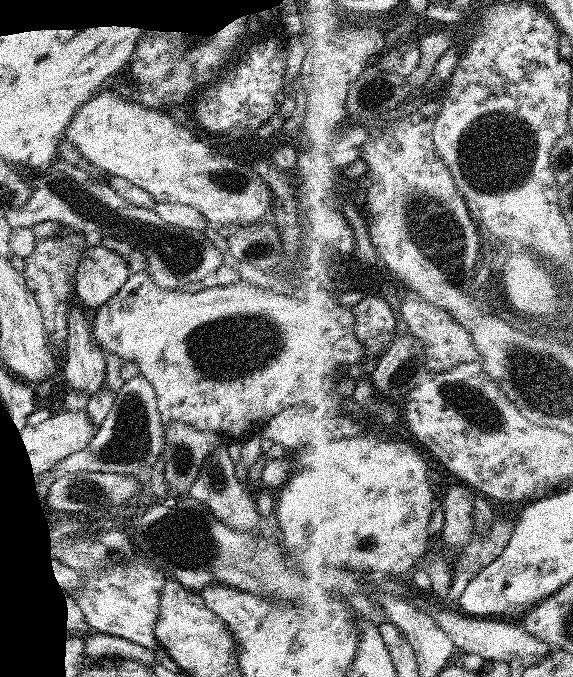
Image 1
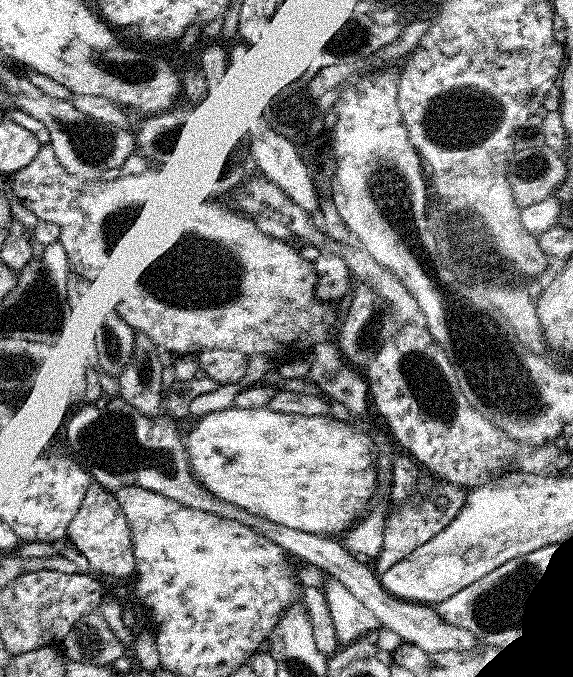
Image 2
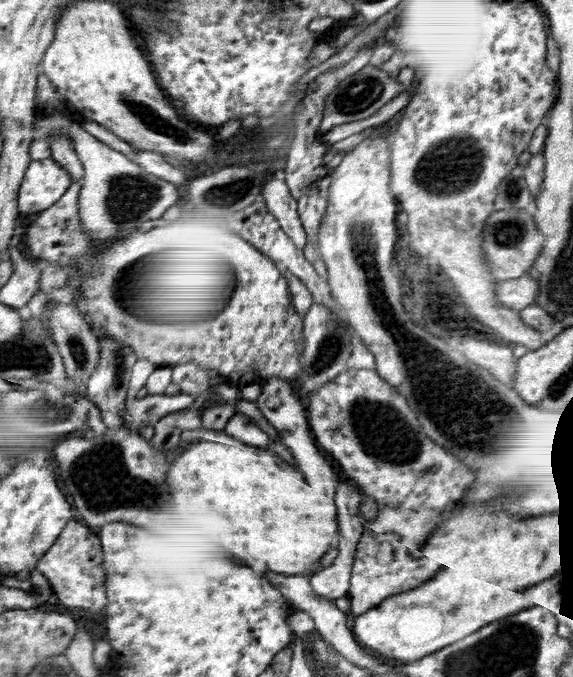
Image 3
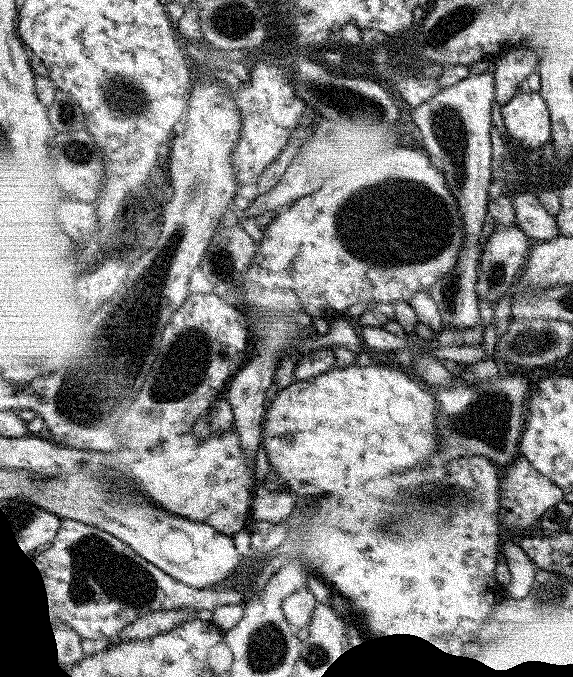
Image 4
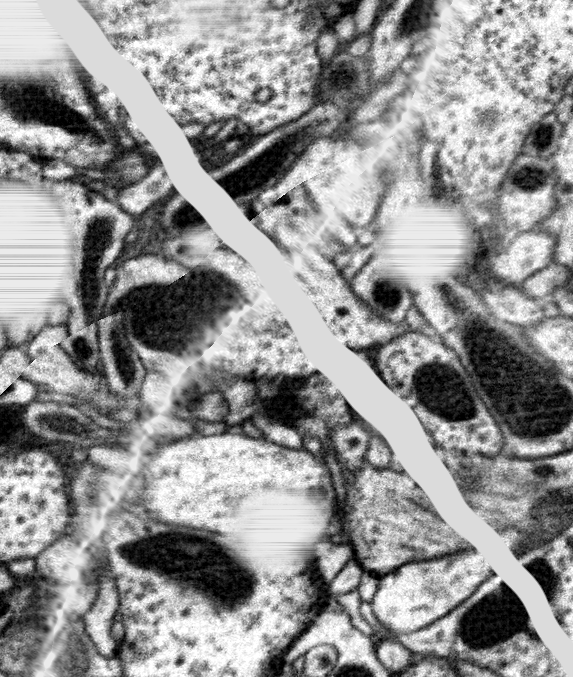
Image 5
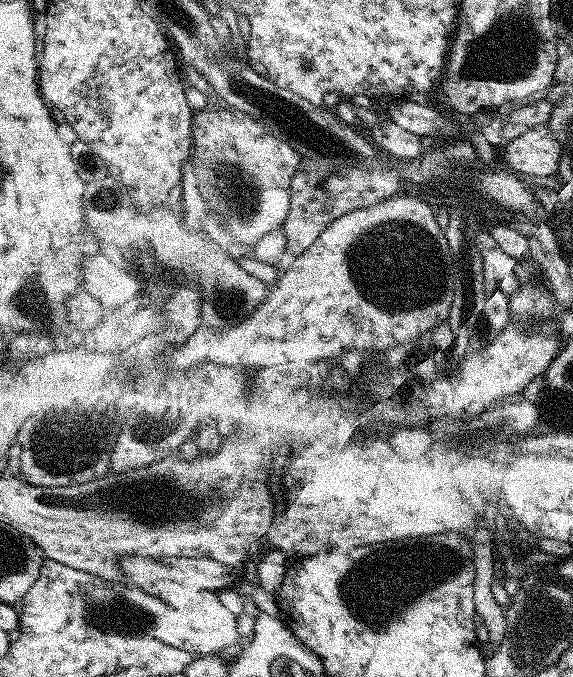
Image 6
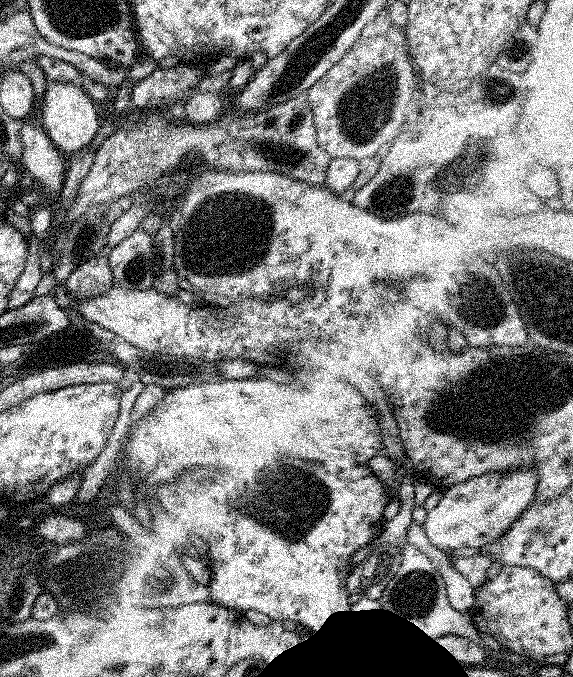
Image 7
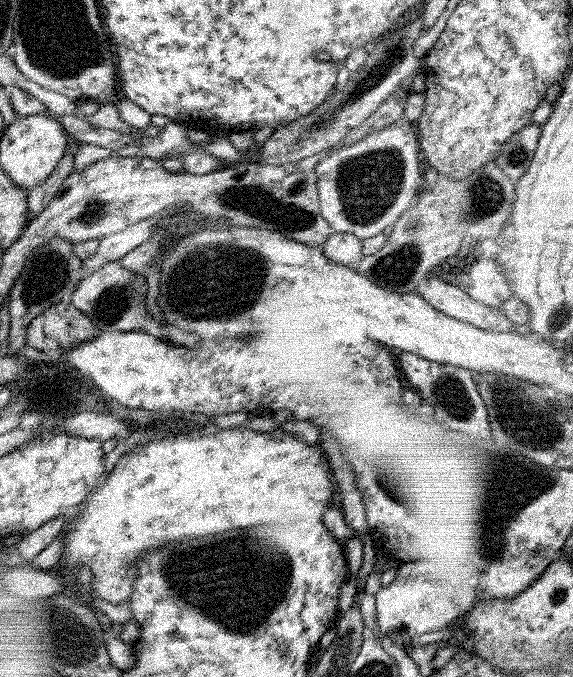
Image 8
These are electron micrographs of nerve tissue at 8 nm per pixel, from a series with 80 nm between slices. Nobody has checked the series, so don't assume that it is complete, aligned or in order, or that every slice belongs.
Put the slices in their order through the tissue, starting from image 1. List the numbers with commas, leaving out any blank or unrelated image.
1, 2, 3, 4, 5, 6, 7, 8

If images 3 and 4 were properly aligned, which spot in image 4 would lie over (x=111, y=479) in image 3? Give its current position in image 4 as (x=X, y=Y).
(x=481, y=413)

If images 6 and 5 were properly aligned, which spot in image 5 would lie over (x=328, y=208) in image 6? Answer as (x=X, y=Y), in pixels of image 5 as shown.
(x=278, y=224)

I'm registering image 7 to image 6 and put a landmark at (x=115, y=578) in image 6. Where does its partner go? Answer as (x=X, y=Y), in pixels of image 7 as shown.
(x=558, y=479)

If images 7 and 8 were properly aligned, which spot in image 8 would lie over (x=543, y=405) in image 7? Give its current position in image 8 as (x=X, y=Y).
(x=503, y=503)

